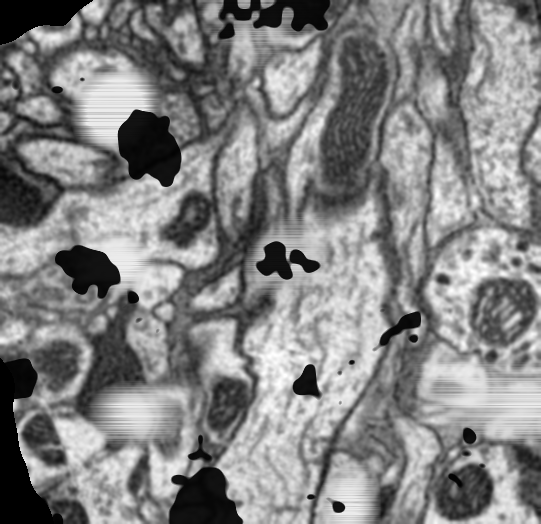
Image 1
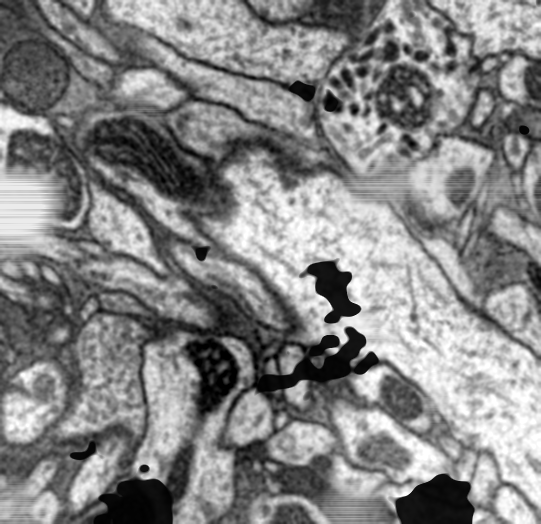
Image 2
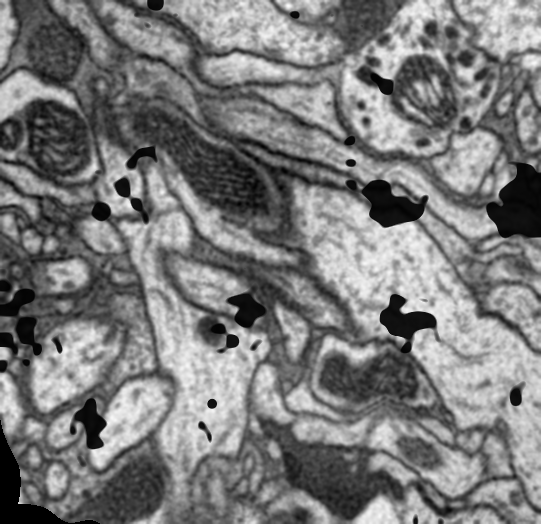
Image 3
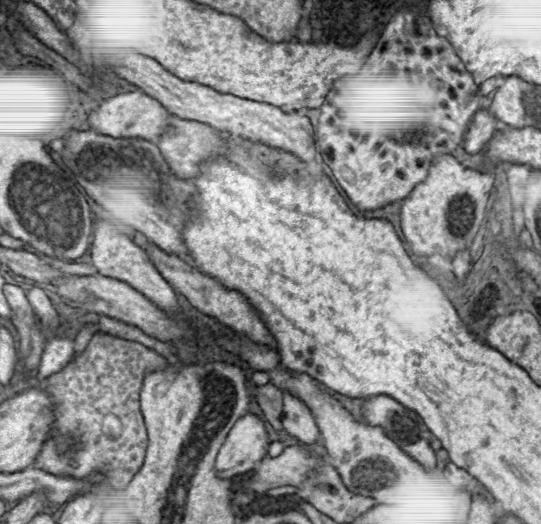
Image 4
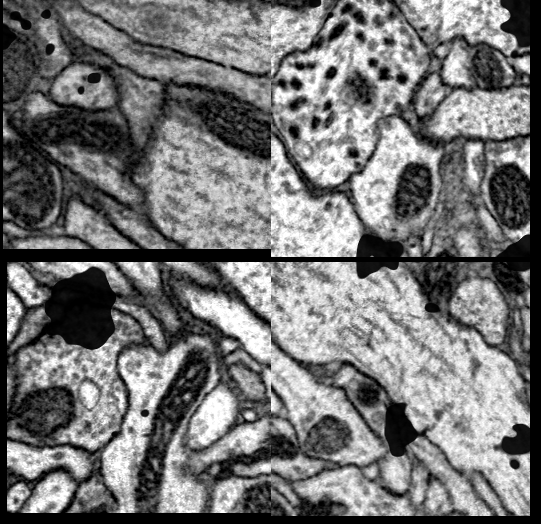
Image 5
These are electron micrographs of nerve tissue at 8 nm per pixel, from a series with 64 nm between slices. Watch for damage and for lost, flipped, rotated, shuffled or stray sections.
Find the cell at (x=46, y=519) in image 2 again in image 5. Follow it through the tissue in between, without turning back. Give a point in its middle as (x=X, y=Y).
(x=14, y=498)

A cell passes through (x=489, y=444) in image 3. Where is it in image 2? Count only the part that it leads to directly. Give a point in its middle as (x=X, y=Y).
(x=483, y=490)

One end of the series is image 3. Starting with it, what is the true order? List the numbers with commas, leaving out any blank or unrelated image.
3, 1, 2, 4, 5

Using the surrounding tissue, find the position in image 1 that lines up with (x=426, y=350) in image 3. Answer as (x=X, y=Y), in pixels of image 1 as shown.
(x=265, y=414)

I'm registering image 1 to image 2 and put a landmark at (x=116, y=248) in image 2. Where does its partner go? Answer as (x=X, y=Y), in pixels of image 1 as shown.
(x=260, y=92)

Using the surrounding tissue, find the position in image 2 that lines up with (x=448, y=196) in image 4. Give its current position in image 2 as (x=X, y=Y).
(x=448, y=171)

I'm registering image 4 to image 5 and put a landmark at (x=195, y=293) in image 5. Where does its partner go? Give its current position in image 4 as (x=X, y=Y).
(x=219, y=328)

